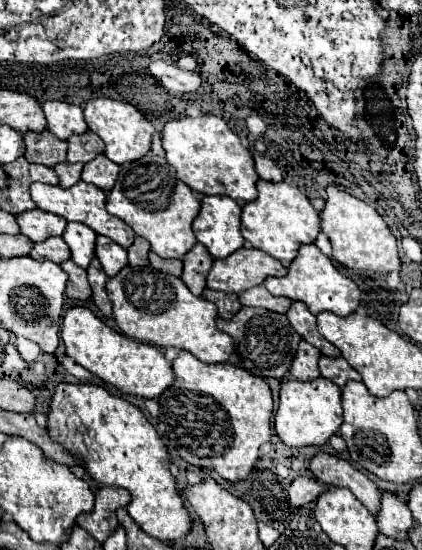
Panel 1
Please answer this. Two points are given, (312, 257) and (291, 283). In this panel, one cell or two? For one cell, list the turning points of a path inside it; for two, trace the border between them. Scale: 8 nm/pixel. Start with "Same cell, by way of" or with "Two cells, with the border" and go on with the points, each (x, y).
Same cell, by way of (295, 266)

